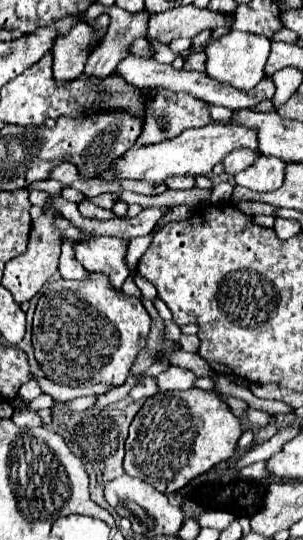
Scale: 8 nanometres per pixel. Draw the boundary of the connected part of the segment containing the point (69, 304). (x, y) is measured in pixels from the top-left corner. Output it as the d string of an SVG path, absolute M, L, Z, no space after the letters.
M92 272L86 280L48 282L36 304L32 344L36 360L48 380L70 386L98 382L122 386L130 366L146 344L150 316L142 302L116 290L108 276Z

